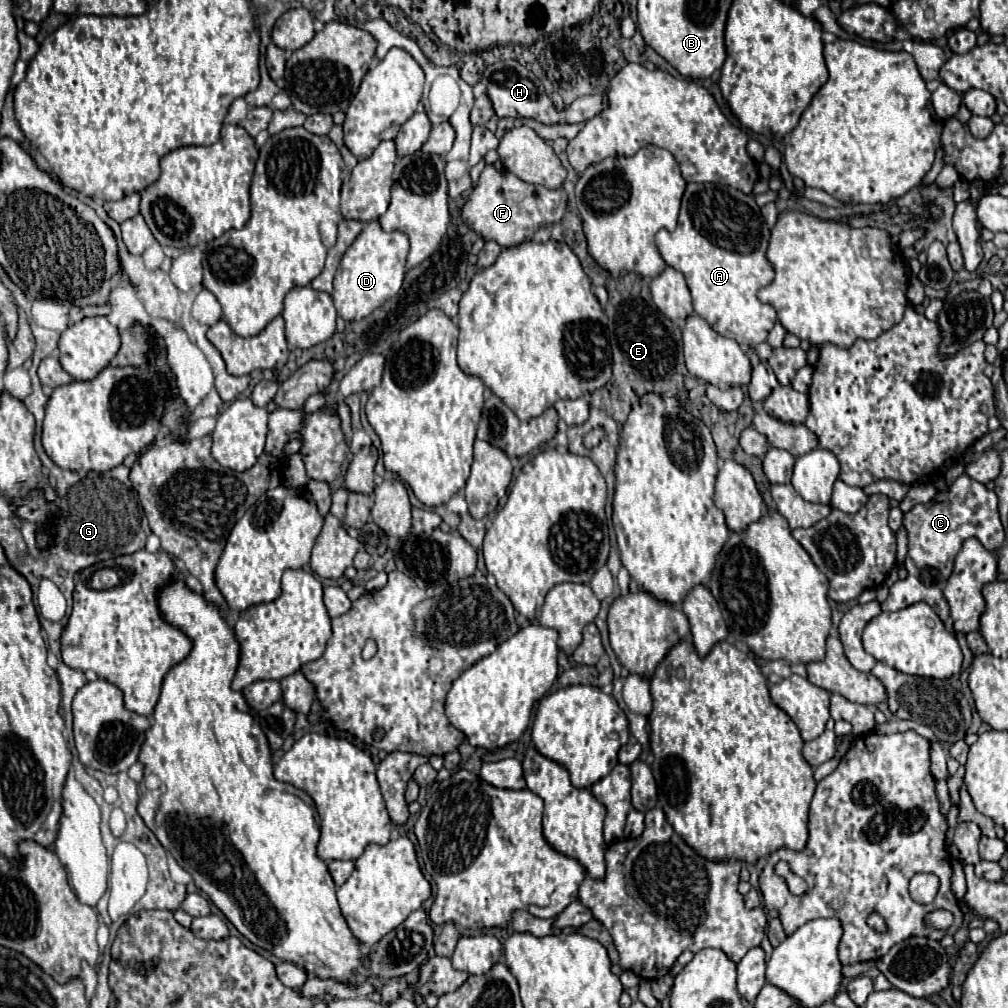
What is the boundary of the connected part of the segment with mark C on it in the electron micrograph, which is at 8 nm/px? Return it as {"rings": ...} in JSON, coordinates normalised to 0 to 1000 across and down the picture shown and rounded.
{"rings":[[[955,470],[947,476],[947,480],[943,480],[938,486],[932,486],[930,494],[924,496],[922,500],[906,502],[898,510],[896,520],[902,530],[902,548],[898,554],[900,573],[890,575],[882,583],[882,591],[874,599],[874,603],[888,607],[908,597],[920,597],[938,617],[941,615],[941,599],[936,591],[936,583],[945,565],[945,558],[955,536],[963,532],[971,534],[979,546],[987,546],[997,538],[989,506],[989,492],[985,486],[979,486],[973,478],[967,478],[959,470]]]}

